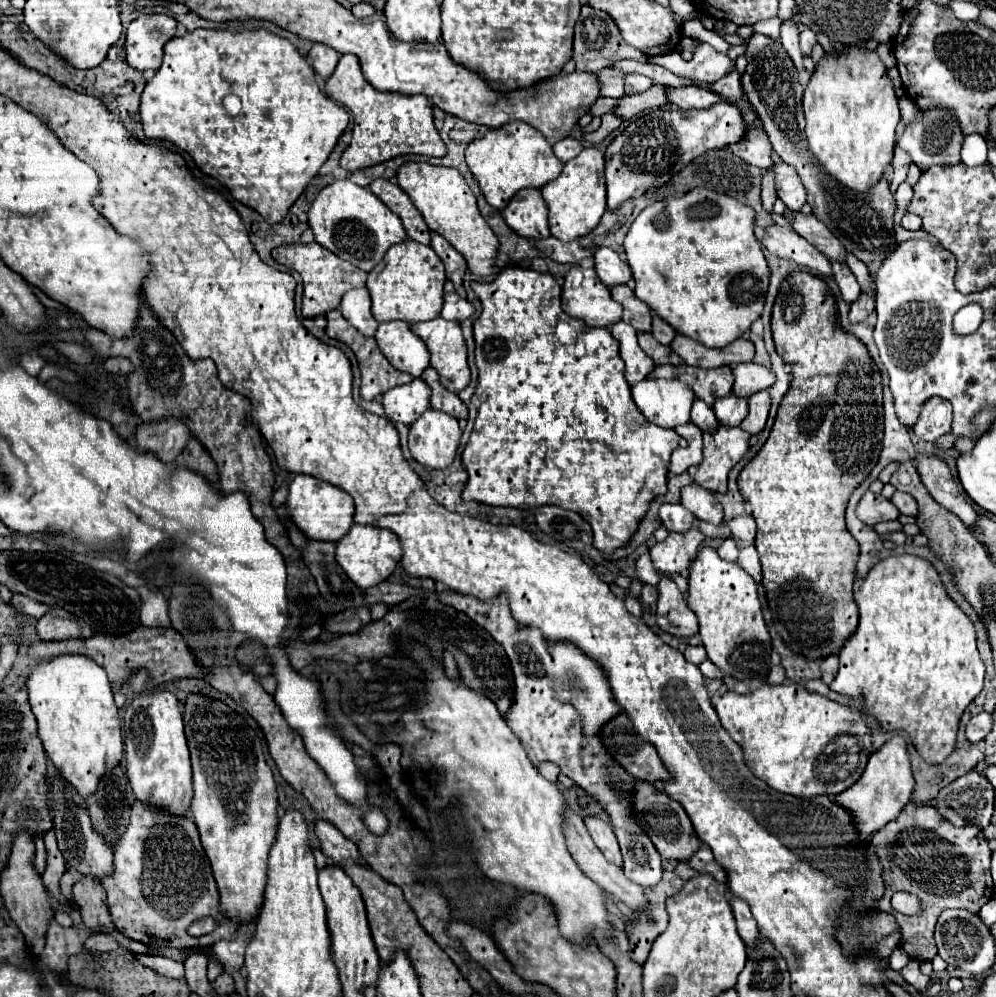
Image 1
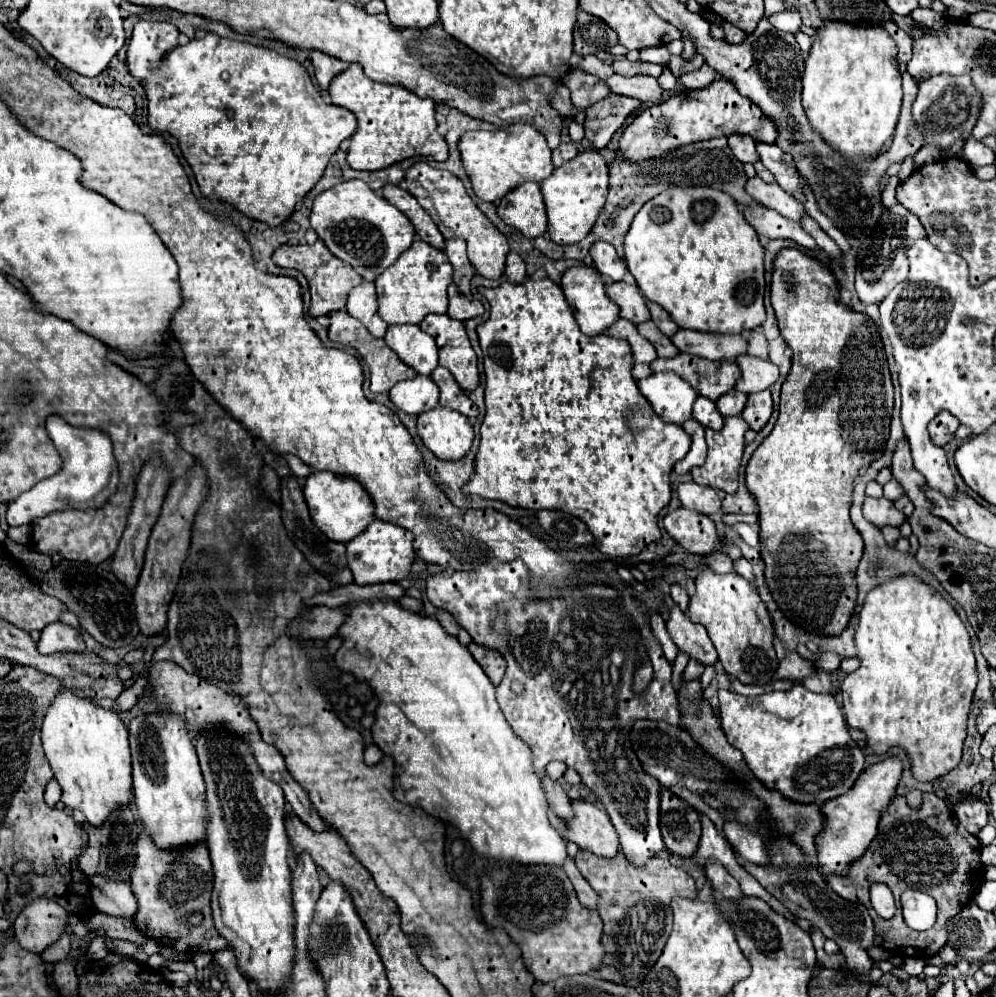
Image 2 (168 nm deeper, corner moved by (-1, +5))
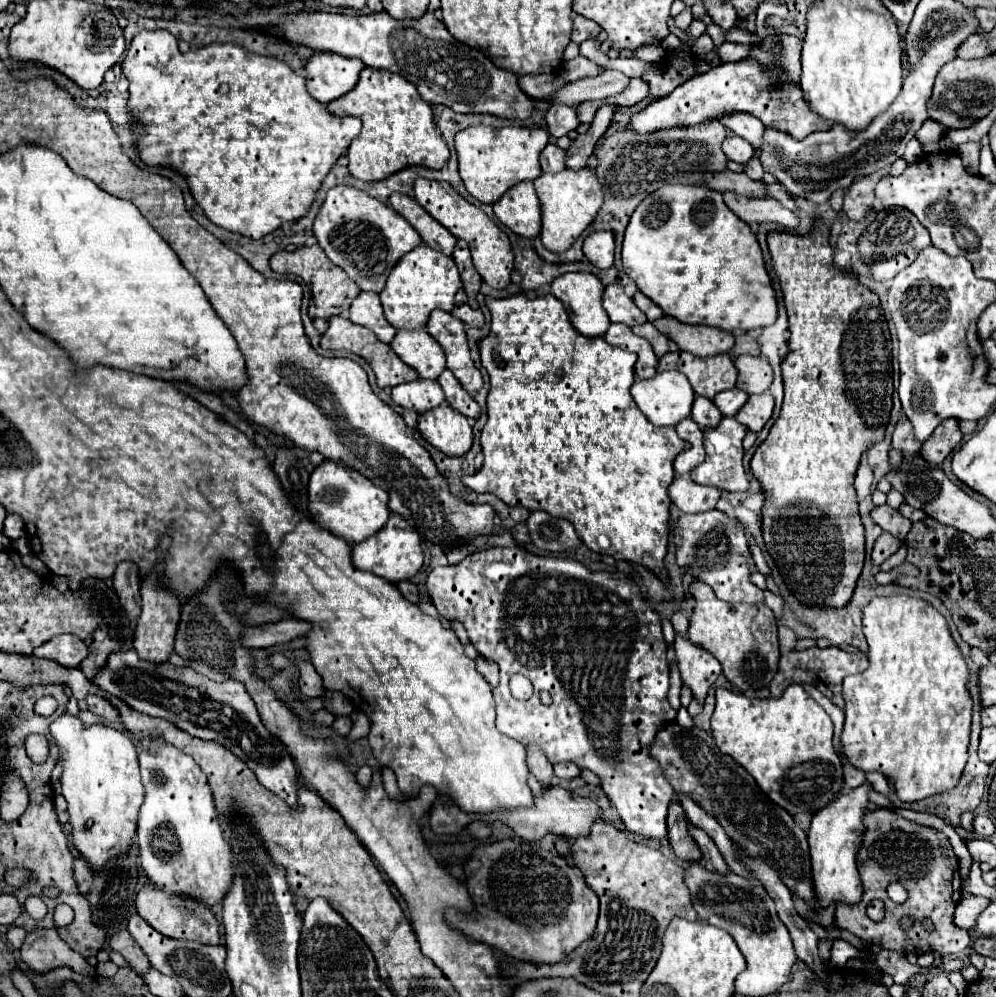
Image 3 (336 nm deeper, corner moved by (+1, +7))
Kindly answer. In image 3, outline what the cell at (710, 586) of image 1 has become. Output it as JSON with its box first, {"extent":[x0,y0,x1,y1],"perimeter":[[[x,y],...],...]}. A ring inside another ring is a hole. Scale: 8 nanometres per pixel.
{"extent":[689,581,779,693],"perimeter":[[[695,581],[689,591],[695,599],[693,615],[689,621],[689,641],[717,657],[723,667],[723,675],[741,693],[767,687],[779,667],[777,619],[773,611],[765,605],[731,605],[719,601],[711,587],[703,581]]]}

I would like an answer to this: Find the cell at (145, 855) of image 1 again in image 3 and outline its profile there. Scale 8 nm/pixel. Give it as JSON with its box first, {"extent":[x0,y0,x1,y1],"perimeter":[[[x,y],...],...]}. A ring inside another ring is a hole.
{"extent":[135,885,219,945],"perimeter":[[[147,885],[137,893],[135,899],[137,913],[161,935],[171,937],[171,939],[187,939],[187,941],[199,941],[203,945],[217,945],[219,943],[219,923],[211,909],[205,905],[197,903],[195,899],[185,899],[185,897],[169,897],[155,885]]]}

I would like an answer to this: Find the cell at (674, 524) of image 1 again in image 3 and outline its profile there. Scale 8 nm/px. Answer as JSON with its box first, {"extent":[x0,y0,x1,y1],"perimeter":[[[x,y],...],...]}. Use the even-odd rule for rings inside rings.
{"extent":[675,509,763,603],"perimeter":[[[713,509],[699,515],[683,515],[677,519],[675,527],[675,545],[677,545],[677,565],[685,569],[695,579],[707,583],[721,601],[729,603],[763,603],[763,591],[749,581],[749,539],[745,525],[739,519],[731,519],[725,513]]]}

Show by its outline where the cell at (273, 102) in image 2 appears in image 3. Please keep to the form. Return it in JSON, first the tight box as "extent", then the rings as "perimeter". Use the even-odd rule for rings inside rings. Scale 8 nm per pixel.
{"extent":[121,31,361,239],"perimeter":[[[169,31],[137,33],[121,63],[123,75],[129,81],[127,113],[135,123],[143,125],[137,151],[145,165],[171,167],[187,177],[193,199],[215,225],[251,239],[261,239],[283,223],[293,223],[307,215],[323,179],[351,145],[353,137],[359,135],[361,121],[357,117],[339,119],[331,115],[307,93],[305,79],[287,63],[249,53],[237,45],[223,45],[223,49],[225,53],[219,53],[217,45],[215,49],[207,45],[179,53],[177,39]]]}

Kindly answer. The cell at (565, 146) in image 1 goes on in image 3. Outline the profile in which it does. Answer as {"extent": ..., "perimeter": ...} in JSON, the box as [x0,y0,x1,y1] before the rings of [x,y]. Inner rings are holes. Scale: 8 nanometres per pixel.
{"extent":[541,143,565,173],"perimeter":[[[549,143],[543,151],[541,151],[541,169],[543,173],[559,173],[565,169],[565,151],[559,149],[557,145]]]}

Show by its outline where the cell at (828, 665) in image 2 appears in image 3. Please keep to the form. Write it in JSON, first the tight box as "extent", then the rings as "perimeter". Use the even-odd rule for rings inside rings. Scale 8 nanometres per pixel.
{"extent":[769,647,869,709],"perimeter":[[[809,647],[805,651],[789,651],[789,653],[783,653],[781,655],[781,661],[779,661],[779,671],[777,675],[773,677],[771,685],[769,685],[769,691],[773,697],[781,697],[783,691],[793,685],[793,683],[809,683],[813,685],[815,689],[819,689],[835,707],[839,709],[845,709],[845,701],[843,701],[843,695],[841,695],[841,683],[847,675],[851,673],[861,673],[865,671],[869,665],[869,659],[865,653],[861,651],[855,651],[855,653],[847,653],[839,647],[829,647],[829,649],[821,649],[821,647]]]}

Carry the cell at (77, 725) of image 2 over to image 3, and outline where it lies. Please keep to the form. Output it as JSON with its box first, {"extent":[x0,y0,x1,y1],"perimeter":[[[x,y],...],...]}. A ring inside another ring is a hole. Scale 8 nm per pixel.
{"extent":[51,713,145,873],"perimeter":[[[67,713],[51,723],[51,735],[63,759],[61,793],[69,805],[75,849],[87,861],[91,873],[101,873],[109,859],[123,857],[129,851],[137,833],[137,813],[145,797],[137,749],[123,731],[107,725],[83,727],[79,717]]]}

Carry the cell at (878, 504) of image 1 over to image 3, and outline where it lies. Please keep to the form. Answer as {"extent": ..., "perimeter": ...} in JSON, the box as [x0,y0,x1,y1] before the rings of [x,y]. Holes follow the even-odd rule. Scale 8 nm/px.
{"extent":[871,505,911,541],"perimeter":[[[889,505],[875,507],[875,509],[871,511],[871,519],[873,519],[883,531],[895,535],[895,537],[901,539],[901,541],[907,537],[909,529],[911,529],[911,521],[905,519],[899,511],[891,509]]]}

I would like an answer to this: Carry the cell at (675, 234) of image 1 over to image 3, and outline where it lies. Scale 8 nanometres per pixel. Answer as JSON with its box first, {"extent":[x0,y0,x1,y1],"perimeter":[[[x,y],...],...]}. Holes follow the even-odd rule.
{"extent":[621,185,777,331],"perimeter":[[[663,185],[647,195],[631,215],[621,255],[623,269],[639,291],[655,301],[665,315],[681,323],[709,325],[723,331],[749,331],[777,321],[777,297],[757,237],[749,225],[725,205],[719,191],[703,185]]]}

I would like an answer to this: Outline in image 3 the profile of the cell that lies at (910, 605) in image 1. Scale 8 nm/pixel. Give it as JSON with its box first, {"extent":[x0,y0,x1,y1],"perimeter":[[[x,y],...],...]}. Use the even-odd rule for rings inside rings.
{"extent":[841,595,971,803],"perimeter":[[[893,595],[875,597],[863,609],[863,633],[869,643],[869,669],[843,681],[845,729],[841,749],[847,761],[863,773],[879,771],[893,783],[899,801],[915,803],[957,787],[967,763],[971,731],[971,697],[967,691],[969,669],[955,645],[945,617],[927,601]]]}

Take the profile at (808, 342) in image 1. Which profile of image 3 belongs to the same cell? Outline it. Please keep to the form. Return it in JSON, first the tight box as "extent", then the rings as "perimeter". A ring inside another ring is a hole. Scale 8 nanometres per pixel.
{"extent":[751,219,893,607],"perimeter":[[[815,219],[809,235],[793,235],[793,233],[771,231],[767,235],[767,243],[769,243],[769,251],[771,251],[771,257],[773,257],[775,273],[777,273],[779,283],[781,283],[785,309],[787,309],[787,315],[789,315],[791,337],[787,341],[787,347],[789,347],[787,357],[781,361],[783,383],[785,383],[783,407],[781,407],[781,413],[779,413],[775,425],[769,431],[769,437],[757,447],[757,451],[751,459],[753,475],[757,477],[757,481],[763,487],[763,493],[765,493],[765,505],[763,505],[763,511],[761,511],[763,537],[765,537],[765,543],[769,547],[769,553],[775,557],[775,563],[777,563],[787,587],[791,589],[791,593],[801,603],[805,603],[809,607],[841,607],[841,605],[849,603],[849,599],[853,595],[853,589],[855,589],[855,583],[859,579],[859,573],[863,569],[863,559],[865,559],[865,533],[863,533],[861,517],[857,513],[857,495],[855,495],[855,487],[853,487],[855,471],[857,471],[859,459],[867,451],[867,447],[871,443],[877,443],[877,441],[883,439],[885,427],[889,423],[889,413],[891,413],[891,407],[893,407],[893,401],[891,401],[891,395],[893,395],[891,335],[889,335],[887,319],[885,319],[885,313],[881,309],[877,293],[871,291],[869,287],[861,285],[855,273],[837,269],[833,265],[833,247],[829,245],[829,227],[821,219]]]}

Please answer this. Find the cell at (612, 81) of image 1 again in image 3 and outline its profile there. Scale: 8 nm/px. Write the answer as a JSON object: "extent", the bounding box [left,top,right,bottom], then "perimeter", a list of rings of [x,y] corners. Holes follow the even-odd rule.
{"extent":[545,105,579,139],"perimeter":[[[551,105],[547,115],[545,115],[545,123],[547,123],[549,133],[555,139],[559,139],[559,137],[567,135],[569,131],[577,129],[579,119],[577,119],[577,113],[575,113],[573,107],[569,107],[569,105]]]}

